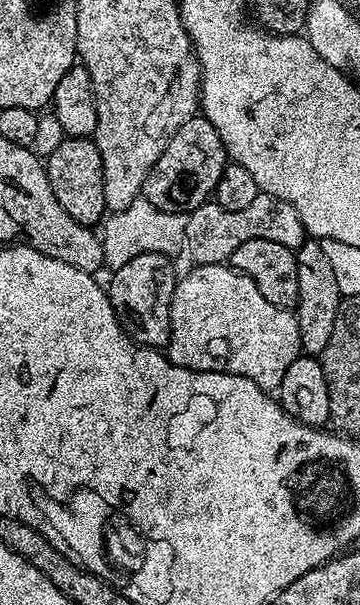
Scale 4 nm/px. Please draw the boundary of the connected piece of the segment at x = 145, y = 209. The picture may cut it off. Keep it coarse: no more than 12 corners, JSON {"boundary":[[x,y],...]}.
{"boundary":[[140,197],[101,224],[110,269],[142,253],[174,257],[186,215]]}

